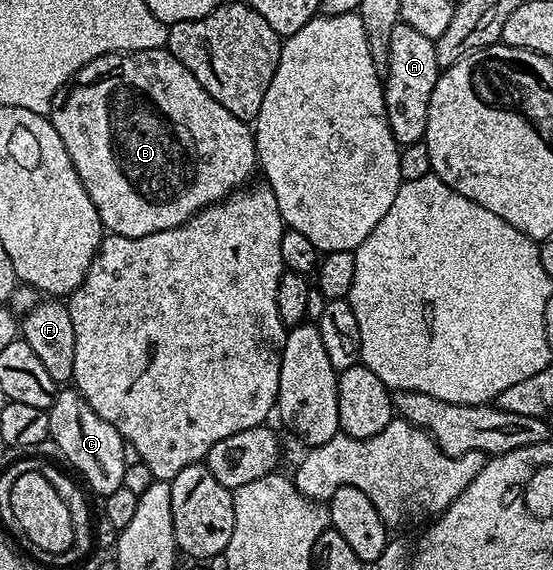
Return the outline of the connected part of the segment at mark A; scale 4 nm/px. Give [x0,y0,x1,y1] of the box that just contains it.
[383,21,440,147]

